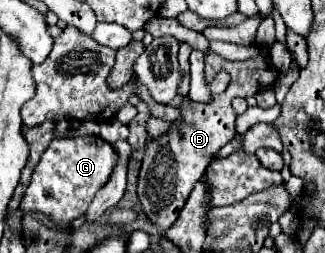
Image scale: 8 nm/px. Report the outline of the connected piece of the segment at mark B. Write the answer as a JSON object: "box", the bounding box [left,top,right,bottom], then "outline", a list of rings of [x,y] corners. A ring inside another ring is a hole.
{"box":[136,17,278,231],"outline":[[[154,17],[146,25],[146,31],[152,37],[174,35],[176,39],[188,43],[192,49],[202,51],[206,55],[206,81],[208,83],[214,79],[216,71],[228,71],[232,75],[232,83],[228,85],[228,89],[224,93],[212,97],[212,103],[202,105],[202,103],[194,103],[190,99],[184,99],[184,105],[180,109],[182,119],[174,123],[174,129],[168,135],[152,139],[152,143],[146,147],[146,155],[144,155],[144,161],[142,161],[142,167],[140,167],[140,175],[138,175],[138,189],[136,189],[136,193],[138,193],[138,199],[142,203],[142,211],[148,215],[148,219],[160,231],[166,231],[178,219],[180,209],[184,207],[192,187],[204,175],[206,167],[212,163],[212,159],[218,155],[218,151],[236,135],[236,131],[234,131],[236,113],[230,113],[232,99],[234,97],[256,95],[258,89],[270,87],[278,79],[278,71],[268,61],[266,79],[258,79],[258,67],[266,65],[266,55],[260,55],[258,59],[250,59],[250,61],[236,61],[236,63],[226,61],[220,55],[208,53],[208,39],[202,33],[196,33],[192,29],[182,27],[176,19]],[[174,153],[178,153],[178,165],[174,163]],[[166,161],[170,161],[170,165]]]}

